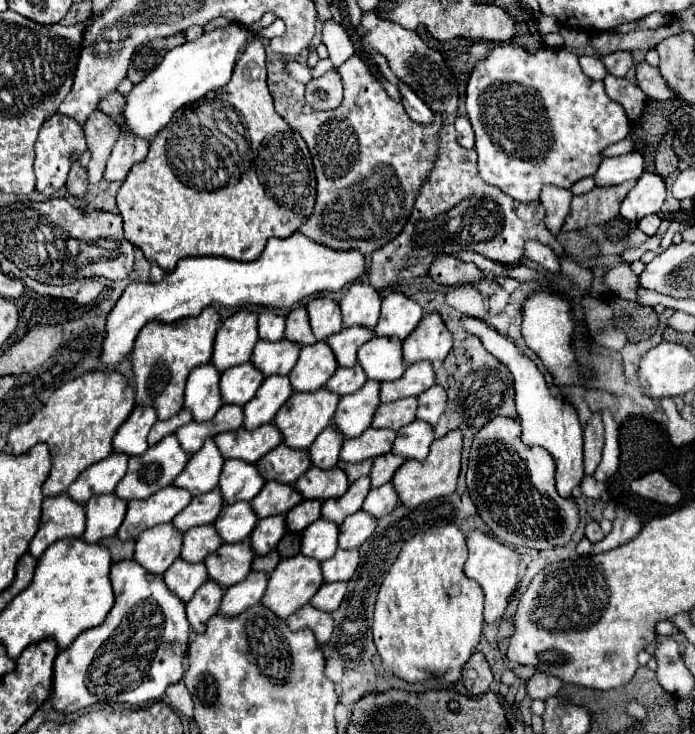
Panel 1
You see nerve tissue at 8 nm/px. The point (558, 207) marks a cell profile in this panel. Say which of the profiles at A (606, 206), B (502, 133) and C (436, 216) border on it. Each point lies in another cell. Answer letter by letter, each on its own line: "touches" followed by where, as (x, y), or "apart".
A: touches (568, 213)
B: touches (552, 185)
C: touches (545, 217)

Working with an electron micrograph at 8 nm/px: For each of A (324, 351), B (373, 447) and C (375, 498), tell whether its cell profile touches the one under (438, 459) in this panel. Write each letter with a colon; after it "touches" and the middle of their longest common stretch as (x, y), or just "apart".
A: apart
B: apart
C: touches (395, 492)

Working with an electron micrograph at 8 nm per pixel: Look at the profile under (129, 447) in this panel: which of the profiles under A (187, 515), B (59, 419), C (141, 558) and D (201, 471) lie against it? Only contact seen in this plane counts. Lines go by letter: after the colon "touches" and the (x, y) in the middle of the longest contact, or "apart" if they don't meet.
A: apart
B: touches (119, 427)
C: apart
D: apart

